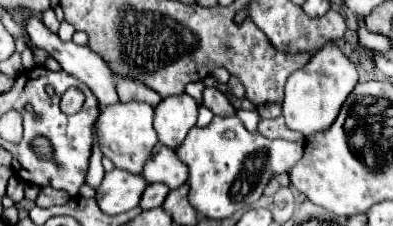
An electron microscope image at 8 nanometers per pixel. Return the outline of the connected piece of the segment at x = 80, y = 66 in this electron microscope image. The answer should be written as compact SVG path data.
M33 18L33 20L27 20L27 32L29 32L29 38L35 46L39 48L45 48L49 52L51 58L55 58L61 68L69 74L73 74L75 78L79 78L81 82L85 82L93 92L95 96L99 96L99 102L101 106L111 106L115 102L119 102L117 98L117 90L115 90L115 76L113 76L113 70L109 68L109 64L97 54L93 52L89 46L77 46L75 42L63 42L57 34L51 34L45 24L39 20L39 18Z

